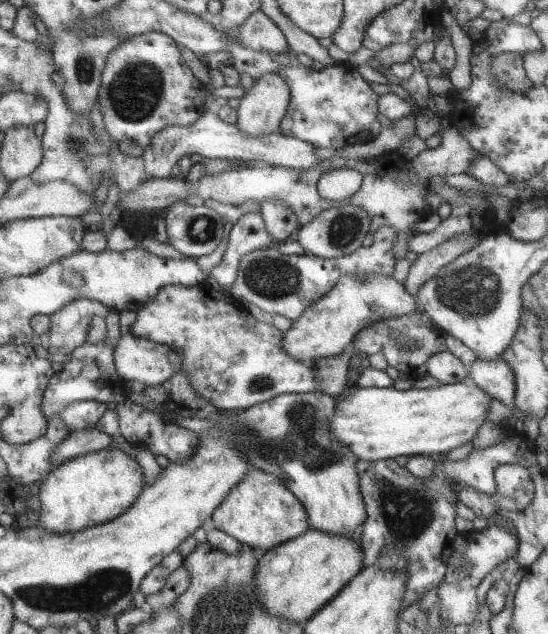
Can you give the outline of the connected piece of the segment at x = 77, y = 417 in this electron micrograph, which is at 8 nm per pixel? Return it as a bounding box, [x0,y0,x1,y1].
[60,400,109,432]

